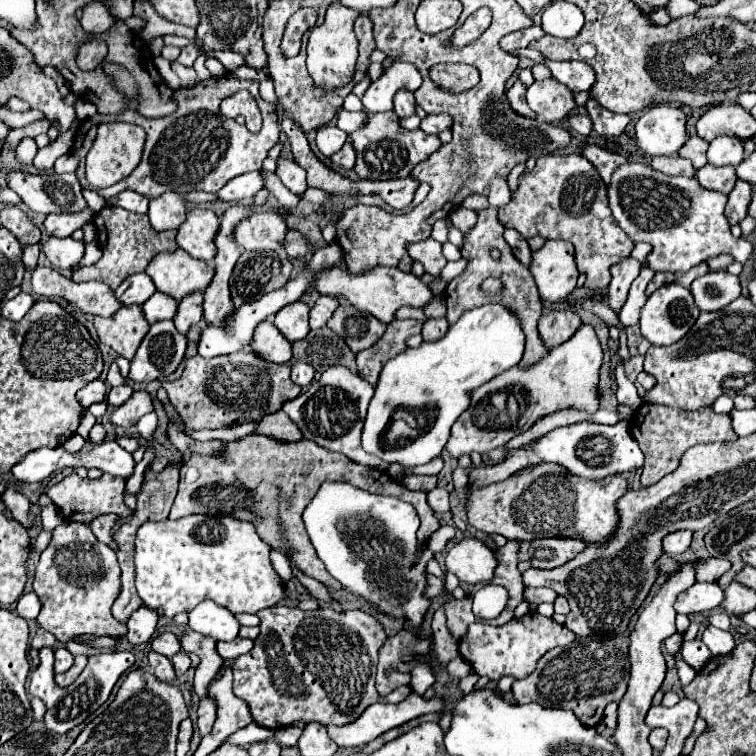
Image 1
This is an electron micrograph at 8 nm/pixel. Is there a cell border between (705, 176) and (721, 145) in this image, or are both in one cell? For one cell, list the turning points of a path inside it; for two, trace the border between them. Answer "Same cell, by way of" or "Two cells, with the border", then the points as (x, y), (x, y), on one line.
Two cells, with the border (709, 163), (719, 167), (729, 165), (736, 167)

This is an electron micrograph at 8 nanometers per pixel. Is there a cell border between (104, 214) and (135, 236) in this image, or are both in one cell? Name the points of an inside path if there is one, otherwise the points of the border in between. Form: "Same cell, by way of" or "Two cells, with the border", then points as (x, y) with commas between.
Same cell, by way of (122, 221)

